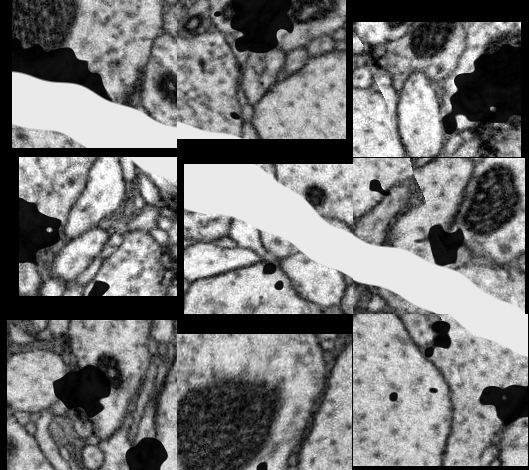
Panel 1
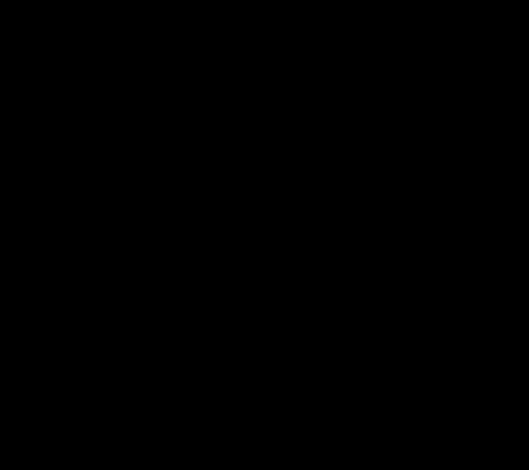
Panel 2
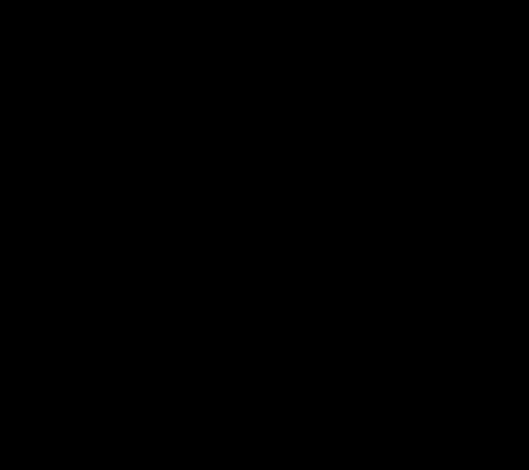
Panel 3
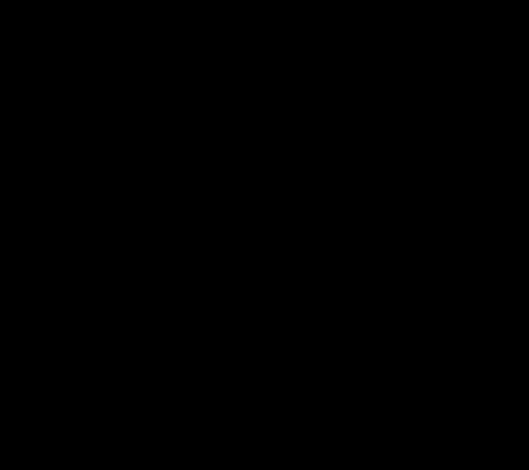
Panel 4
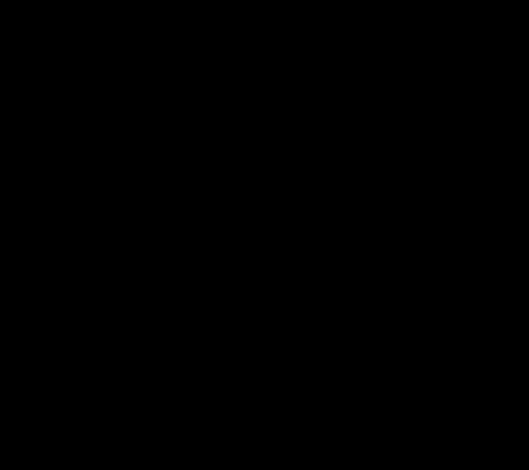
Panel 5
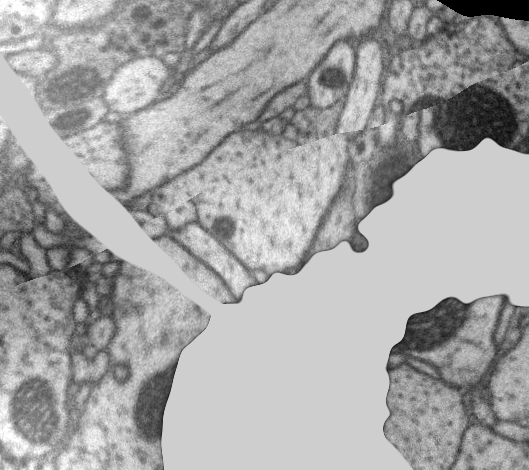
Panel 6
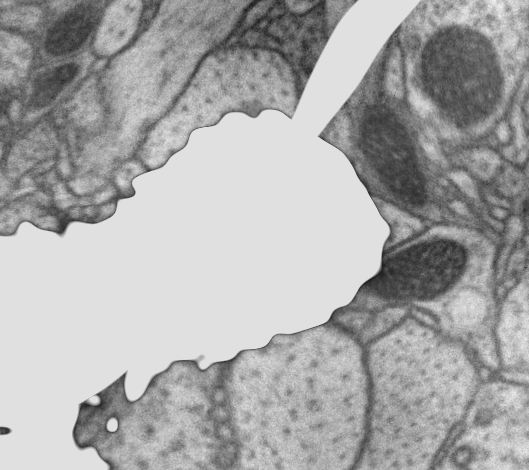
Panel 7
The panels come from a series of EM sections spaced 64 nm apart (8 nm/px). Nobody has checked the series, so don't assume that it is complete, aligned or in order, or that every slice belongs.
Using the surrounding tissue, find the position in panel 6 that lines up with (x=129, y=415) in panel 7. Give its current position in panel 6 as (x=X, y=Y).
(x=89, y=467)

